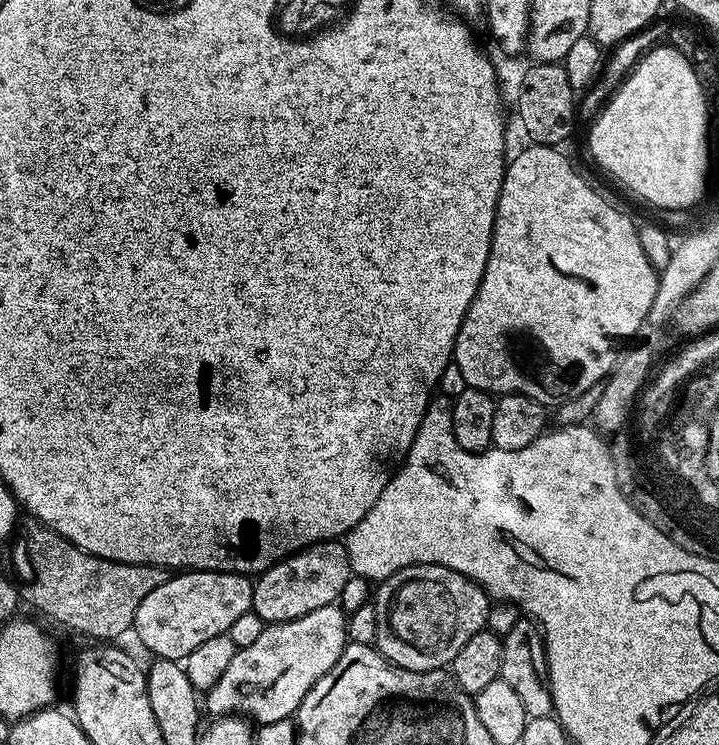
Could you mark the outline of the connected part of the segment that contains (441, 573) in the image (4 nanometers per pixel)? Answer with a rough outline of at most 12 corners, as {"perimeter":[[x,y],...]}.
{"perimeter":[[441,564],[374,592],[374,647],[444,670],[485,631],[490,597]]}

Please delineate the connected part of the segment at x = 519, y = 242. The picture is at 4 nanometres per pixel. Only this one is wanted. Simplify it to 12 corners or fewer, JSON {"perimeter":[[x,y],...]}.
{"perimeter":[[556,146],[507,161],[452,358],[545,406],[645,327],[638,224]]}

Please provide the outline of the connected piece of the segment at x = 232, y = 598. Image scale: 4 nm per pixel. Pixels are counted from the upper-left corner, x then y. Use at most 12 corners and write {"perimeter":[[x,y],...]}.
{"perimeter":[[181,571],[146,594],[134,633],[183,661],[252,611],[239,572]]}

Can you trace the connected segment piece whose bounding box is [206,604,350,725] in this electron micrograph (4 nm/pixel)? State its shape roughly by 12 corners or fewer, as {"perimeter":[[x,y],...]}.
{"perimeter":[[327,604],[267,625],[206,693],[212,718],[295,717],[350,643]]}

